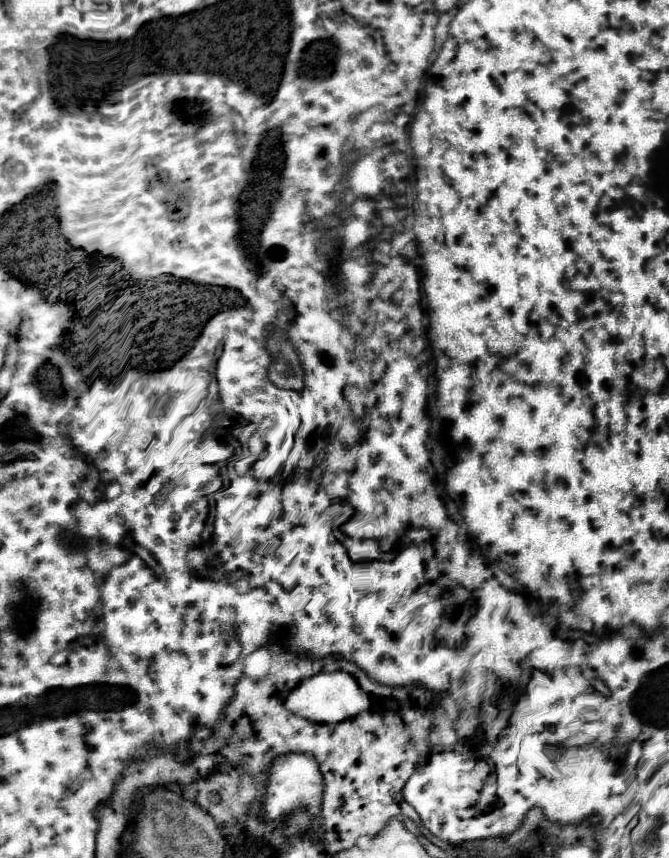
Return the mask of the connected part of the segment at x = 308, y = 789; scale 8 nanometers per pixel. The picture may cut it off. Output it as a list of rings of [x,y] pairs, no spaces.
[[[305,754],[279,756],[273,760],[273,766],[271,766],[263,814],[269,820],[277,820],[279,816],[291,812],[297,806],[307,806],[309,814],[313,818],[317,818],[319,808],[321,808],[321,796],[323,796],[323,778],[321,778],[321,772],[319,772],[315,758],[305,756]]]

